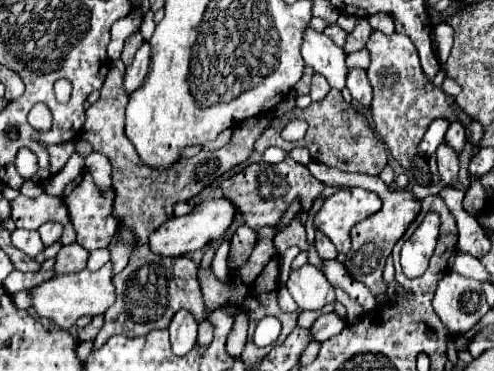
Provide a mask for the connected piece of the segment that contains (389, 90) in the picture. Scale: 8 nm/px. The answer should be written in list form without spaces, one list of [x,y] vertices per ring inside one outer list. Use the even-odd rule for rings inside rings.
[[[372,32],[366,48],[370,52],[370,66],[366,74],[374,88],[372,118],[376,124],[376,132],[388,146],[394,160],[408,172],[418,170],[416,182],[420,186],[430,186],[432,174],[416,168],[414,158],[418,156],[418,144],[424,138],[424,132],[428,130],[428,124],[432,124],[432,120],[438,120],[440,116],[444,116],[444,120],[448,120],[450,124],[462,122],[456,110],[452,108],[454,100],[446,96],[440,88],[436,88],[432,80],[428,80],[428,76],[424,76],[420,60],[418,60],[418,52],[408,36],[398,32],[390,36],[382,32]]]

